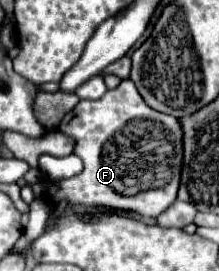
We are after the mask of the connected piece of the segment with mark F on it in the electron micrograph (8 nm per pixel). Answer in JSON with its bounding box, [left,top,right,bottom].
[44,80,182,218]

